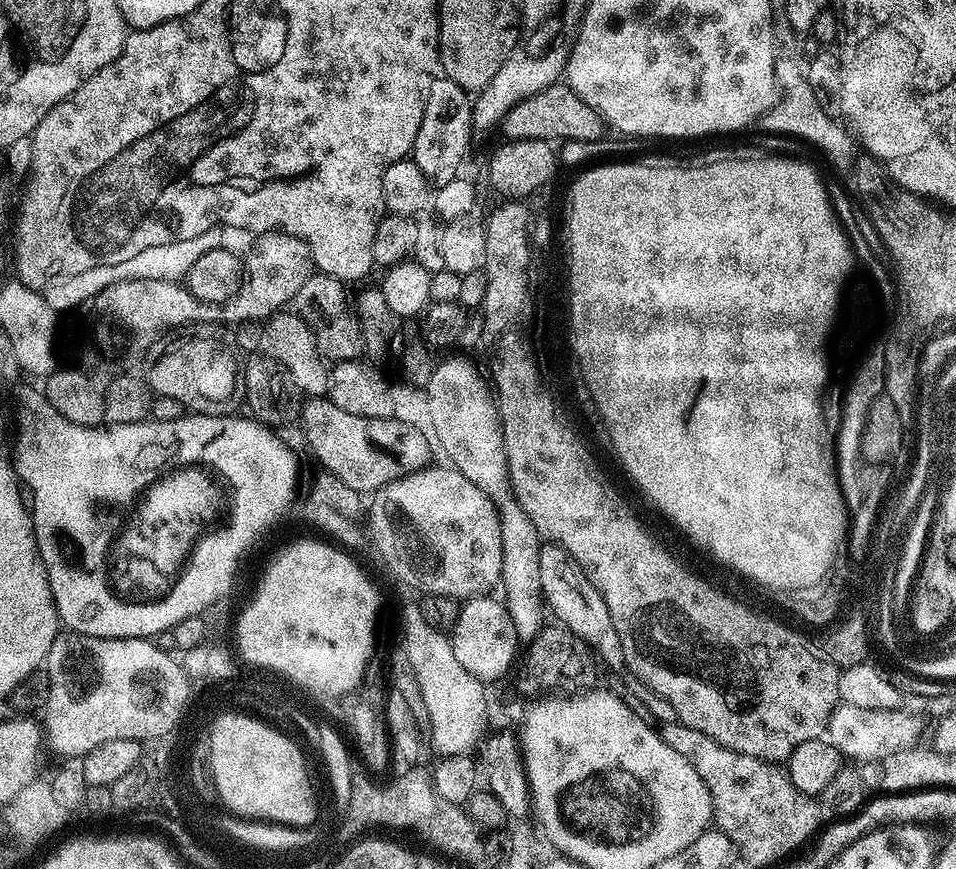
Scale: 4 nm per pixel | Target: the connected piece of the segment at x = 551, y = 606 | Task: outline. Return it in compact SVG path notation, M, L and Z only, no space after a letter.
M547 542L541 543L540 558L542 561L542 590L544 591L544 603L547 611L557 616L559 623L574 633L582 642L586 642L589 648L599 650L608 640L608 656L604 664L612 672L625 671L624 660L622 657L622 646L618 642L618 630L610 624L610 610L606 610L602 602L602 594L594 591L588 583L586 574L576 567L573 560L562 558L563 552L556 544Z

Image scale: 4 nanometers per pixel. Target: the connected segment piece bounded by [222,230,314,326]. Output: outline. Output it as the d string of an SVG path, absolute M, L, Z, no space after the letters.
M283 230L262 232L255 237L248 252L248 276L241 283L240 291L223 305L222 312L232 326L244 320L267 321L296 299L298 290L313 275L314 265L308 243L300 236L292 236Z

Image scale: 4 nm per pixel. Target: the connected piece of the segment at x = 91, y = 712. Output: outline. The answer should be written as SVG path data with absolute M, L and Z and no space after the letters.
M64 630L59 633L55 637L54 646L47 649L46 652L46 667L49 672L49 698L48 702L45 703L42 709L42 715L44 715L44 722L42 721L43 731L46 733L46 744L53 748L54 751L57 752L60 756L76 756L75 758L83 758L86 753L90 750L94 750L94 746L102 746L102 742L129 742L132 740L139 740L143 742L146 738L153 737L154 734L166 734L171 729L173 718L180 713L180 703L182 702L182 693L186 691L188 687L186 687L180 680L180 671L178 668L181 666L181 661L176 659L176 656L171 652L163 652L162 650L158 650L158 646L156 646L151 639L147 640L139 640L138 638L94 638L90 634L78 634L77 632L73 632L71 630Z

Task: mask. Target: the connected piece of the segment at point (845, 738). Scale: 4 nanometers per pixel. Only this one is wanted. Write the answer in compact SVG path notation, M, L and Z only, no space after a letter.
M841 703L832 712L832 717L828 723L826 738L831 744L840 751L841 757L850 759L852 762L860 762L856 760L872 760L883 756L892 756L905 745L908 745L909 738L912 734L922 731L926 725L926 720L923 715L920 716L916 712L904 712L900 708L891 708L890 710L862 710L862 706L850 706L846 703Z

